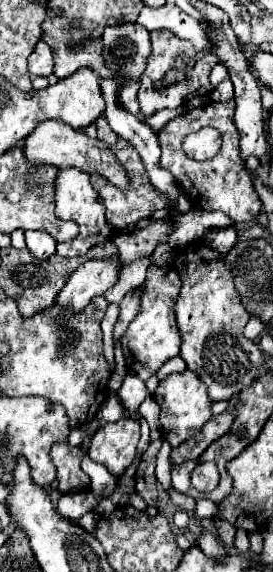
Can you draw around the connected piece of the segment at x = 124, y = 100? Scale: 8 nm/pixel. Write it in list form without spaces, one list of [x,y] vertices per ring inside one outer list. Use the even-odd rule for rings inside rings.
[[[125,81],[119,87],[119,105],[123,105],[123,109],[129,109],[133,115],[139,115],[137,91],[139,91],[139,81]]]

